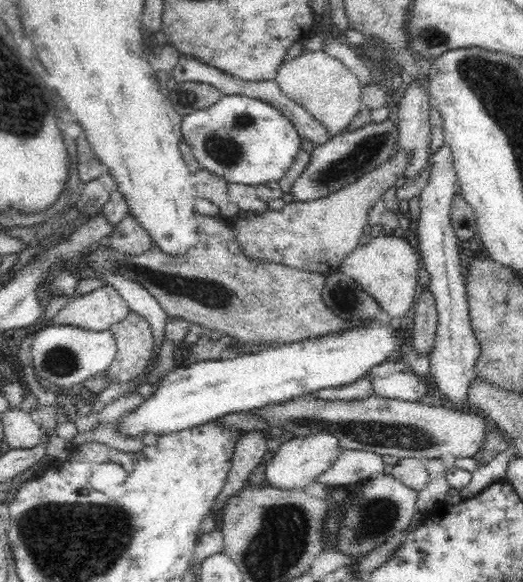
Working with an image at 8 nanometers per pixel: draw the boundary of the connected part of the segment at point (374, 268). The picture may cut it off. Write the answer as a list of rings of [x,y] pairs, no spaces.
[[[393,234],[372,238],[367,245],[360,245],[349,253],[341,268],[366,294],[369,294],[391,320],[399,322],[414,307],[419,295],[418,256],[413,246]]]

